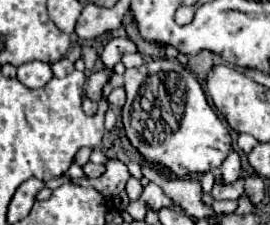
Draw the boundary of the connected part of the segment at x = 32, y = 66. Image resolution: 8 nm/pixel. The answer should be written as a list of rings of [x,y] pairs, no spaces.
[[[31,61],[31,63],[25,63],[17,69],[17,79],[29,89],[43,87],[51,77],[53,77],[51,67],[41,61]]]

